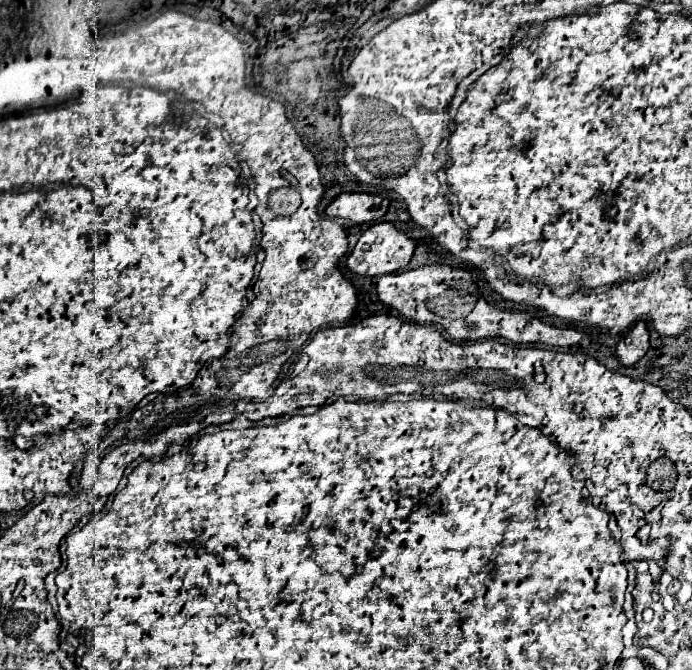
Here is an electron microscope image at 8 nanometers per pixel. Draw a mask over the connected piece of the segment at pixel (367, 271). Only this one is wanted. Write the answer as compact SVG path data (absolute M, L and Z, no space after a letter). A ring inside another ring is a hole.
M391 223L371 225L347 255L345 267L357 275L379 277L403 269L415 249L415 241Z

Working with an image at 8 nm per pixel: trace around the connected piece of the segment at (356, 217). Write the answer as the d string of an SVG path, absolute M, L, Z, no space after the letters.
M341 193L335 197L325 213L329 217L343 217L353 223L371 223L385 215L389 201L371 193Z

